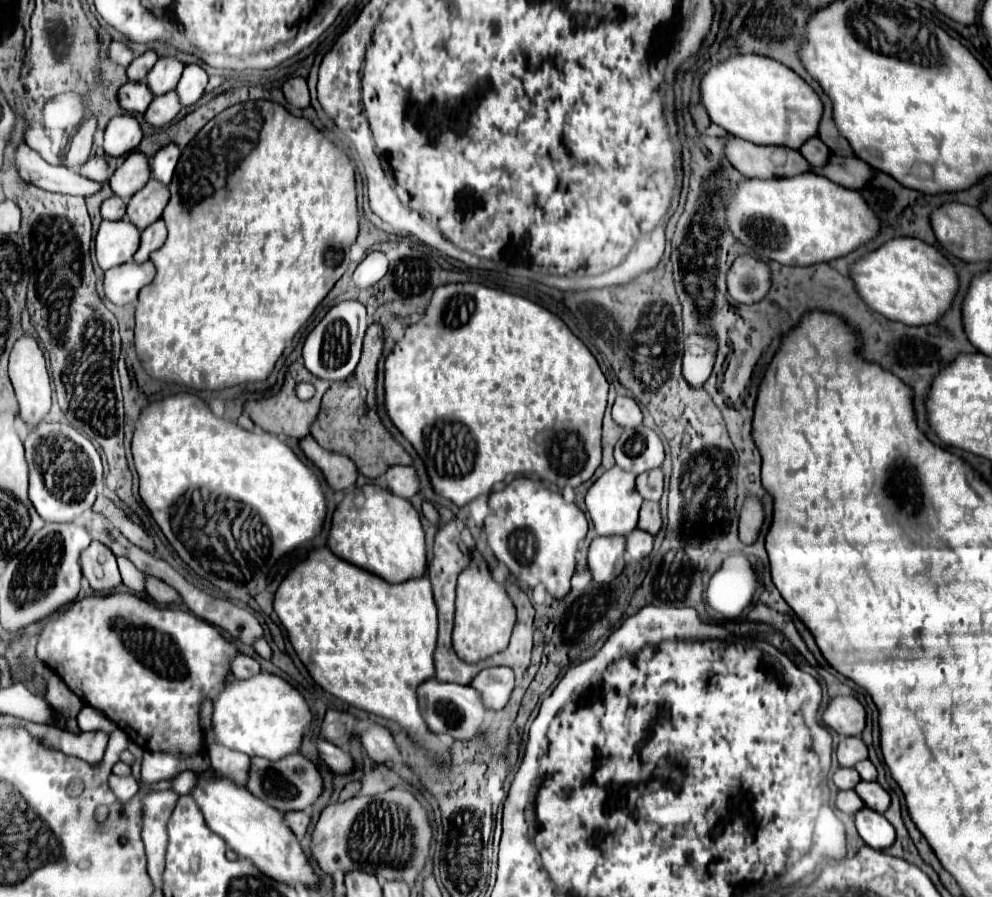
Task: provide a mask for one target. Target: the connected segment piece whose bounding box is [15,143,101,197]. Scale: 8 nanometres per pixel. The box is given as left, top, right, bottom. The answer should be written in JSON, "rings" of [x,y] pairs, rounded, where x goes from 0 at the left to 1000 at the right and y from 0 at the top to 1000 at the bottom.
{"rings":[[[19,159],[17,168],[15,168],[15,186],[23,202],[27,202],[39,211],[45,211],[45,213],[90,220],[102,211],[102,204],[86,200],[64,184],[47,182],[27,159]]]}

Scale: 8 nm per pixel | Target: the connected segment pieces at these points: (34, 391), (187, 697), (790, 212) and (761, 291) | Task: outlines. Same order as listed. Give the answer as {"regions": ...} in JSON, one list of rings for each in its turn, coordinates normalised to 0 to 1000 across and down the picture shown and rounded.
{"regions":[[[[23,373],[21,378],[17,378],[17,382],[11,391],[11,398],[9,398],[9,420],[11,420],[13,434],[15,434],[19,454],[21,454],[23,472],[27,472],[29,476],[37,476],[51,456],[51,431],[49,431],[45,398],[33,376]]],[[[116,659],[110,663],[90,663],[70,672],[45,690],[37,715],[37,732],[51,744],[66,764],[88,786],[104,793],[142,835],[201,839],[207,835],[201,810],[201,784],[209,775],[215,779],[227,764],[231,735],[239,724],[223,706],[191,681],[160,677],[140,663]]],[[[809,193],[789,200],[753,197],[745,202],[735,217],[735,224],[731,226],[731,253],[765,289],[777,289],[789,295],[822,295],[854,284],[868,271],[882,264],[886,258],[886,246],[880,235],[872,231],[872,224],[868,222],[868,217],[864,217],[864,213],[852,211],[828,195]]],[[[747,284],[735,300],[733,320],[745,338],[763,338],[775,324],[775,298],[757,284]]]]}

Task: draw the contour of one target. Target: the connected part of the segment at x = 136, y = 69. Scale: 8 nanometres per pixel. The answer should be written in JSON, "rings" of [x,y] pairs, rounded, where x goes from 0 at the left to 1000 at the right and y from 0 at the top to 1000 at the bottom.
{"rings":[[[148,57],[142,64],[134,66],[134,70],[128,75],[128,88],[134,90],[134,93],[140,93],[152,79],[156,68],[158,68],[158,61],[154,57]]]}

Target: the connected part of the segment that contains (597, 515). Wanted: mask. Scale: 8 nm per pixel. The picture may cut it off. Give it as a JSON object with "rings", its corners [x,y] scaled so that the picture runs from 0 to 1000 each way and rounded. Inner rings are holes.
{"rings":[[[622,518],[610,525],[590,552],[592,572],[598,581],[598,590],[602,599],[632,599],[642,588],[642,574],[644,574],[646,561],[648,556],[640,547],[640,530],[626,525]]]}

